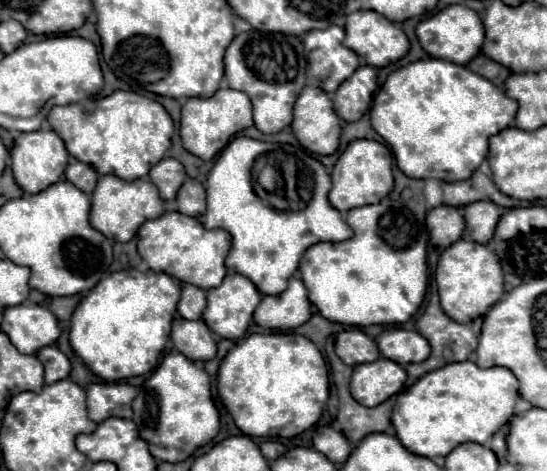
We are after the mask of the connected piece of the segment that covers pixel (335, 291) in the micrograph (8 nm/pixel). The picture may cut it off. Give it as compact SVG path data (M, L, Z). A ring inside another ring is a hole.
M390 198L350 210L346 222L354 228L350 240L310 246L300 260L300 276L310 302L326 320L346 326L408 322L426 294L426 226L406 206Z

